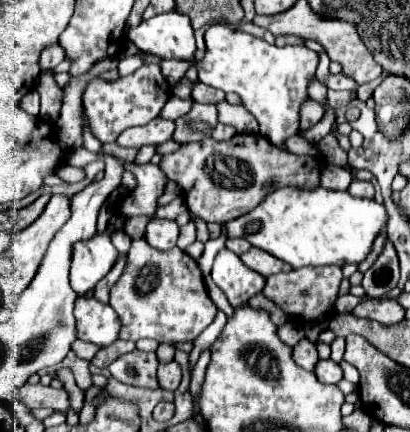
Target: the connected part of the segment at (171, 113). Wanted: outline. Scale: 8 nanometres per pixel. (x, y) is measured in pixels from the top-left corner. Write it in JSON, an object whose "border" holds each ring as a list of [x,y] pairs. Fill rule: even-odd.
{"border":[[[170,96],[170,100],[166,102],[164,110],[160,112],[160,116],[162,116],[162,118],[166,118],[166,120],[176,120],[176,118],[180,118],[180,116],[188,114],[188,112],[190,112],[190,108],[192,108],[192,104],[194,104],[194,100],[192,100],[192,98],[182,100],[182,98]]]}

